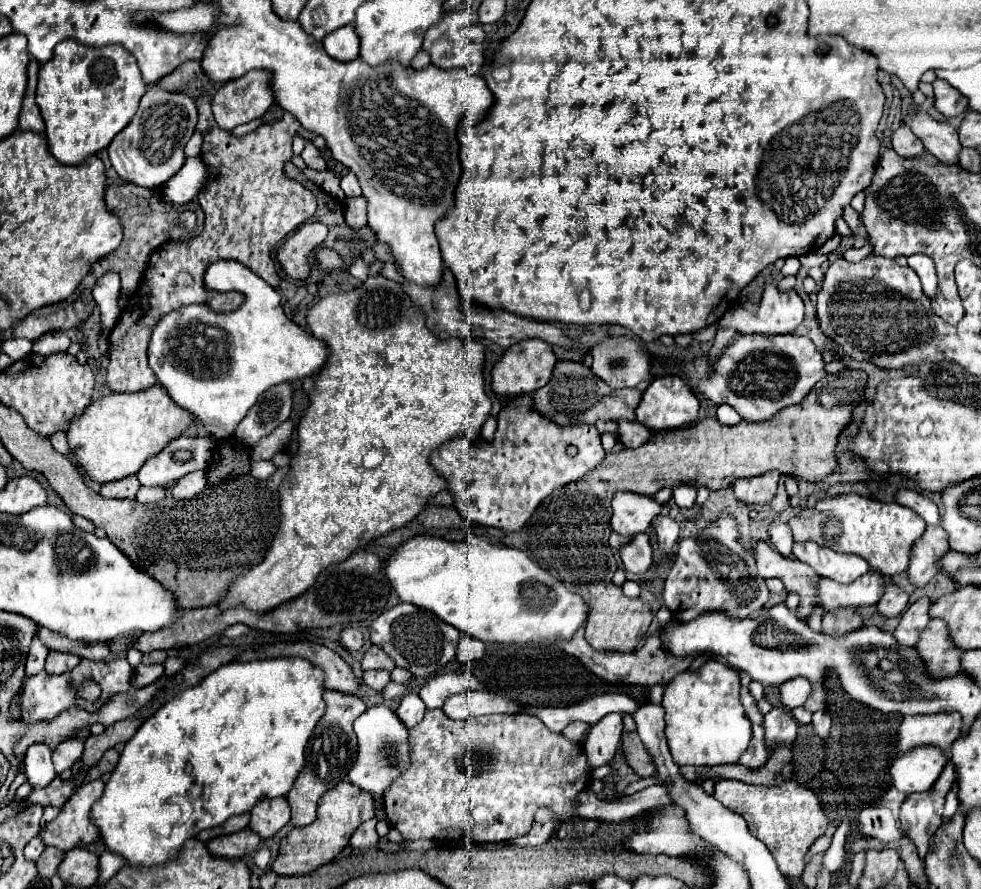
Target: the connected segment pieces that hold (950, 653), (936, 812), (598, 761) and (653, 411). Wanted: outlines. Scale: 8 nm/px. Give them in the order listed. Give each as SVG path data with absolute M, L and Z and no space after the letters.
M931 619L929 625L921 631L919 641L915 643L923 667L933 679L947 679L957 675L961 649L949 641L949 631L943 621Z
M949 761L941 777L937 779L937 785L933 785L929 793L913 793L901 805L899 815L901 829L917 845L921 859L925 859L925 855L929 853L933 835L941 827L945 795L949 793L953 781L955 781L955 769L953 763Z
M609 713L599 723L595 723L587 735L585 741L585 755L587 765L593 771L599 765L607 765L621 741L623 733L623 715L621 713Z
M655 377L651 385L643 391L643 399L637 407L637 421L651 431L671 431L695 423L697 413L699 413L699 399L679 377Z

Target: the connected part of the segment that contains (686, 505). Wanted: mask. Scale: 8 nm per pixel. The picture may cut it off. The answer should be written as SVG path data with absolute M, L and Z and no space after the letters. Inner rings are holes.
M679 485L673 489L673 499L679 509L691 509L695 505L695 497L697 497L697 489L689 485Z

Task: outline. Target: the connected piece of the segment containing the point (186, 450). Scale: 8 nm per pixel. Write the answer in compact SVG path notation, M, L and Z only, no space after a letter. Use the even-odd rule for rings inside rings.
M179 435L167 443L157 455L149 457L145 465L139 469L137 479L141 485L159 485L171 487L183 475L207 469L211 461L211 439L205 437L185 437Z

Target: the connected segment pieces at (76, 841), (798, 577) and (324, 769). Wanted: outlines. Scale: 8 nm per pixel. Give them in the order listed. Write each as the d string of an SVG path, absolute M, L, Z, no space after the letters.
M95 779L81 785L73 797L61 807L61 813L51 821L43 835L47 847L57 847L63 851L75 849L79 845L91 845L101 841L101 831L91 821L91 807L103 795L105 781Z
M759 541L755 549L755 559L757 559L757 569L763 571L761 577L777 577L785 583L785 587L793 593L799 595L799 607L795 615L803 621L807 621L813 613L815 607L819 607L817 599L817 581L819 575L805 563L795 561L795 559L785 559L781 557L767 541Z
M327 691L325 693L327 711L317 723L311 739L307 741L305 749L305 769L301 771L301 777L297 777L293 789L289 791L289 807L291 807L291 823L295 827L309 825L317 817L317 801L319 797L333 789L337 783L347 779L349 769L357 761L357 737L353 731L353 721L367 711L367 705L361 697L339 693L339 691Z

